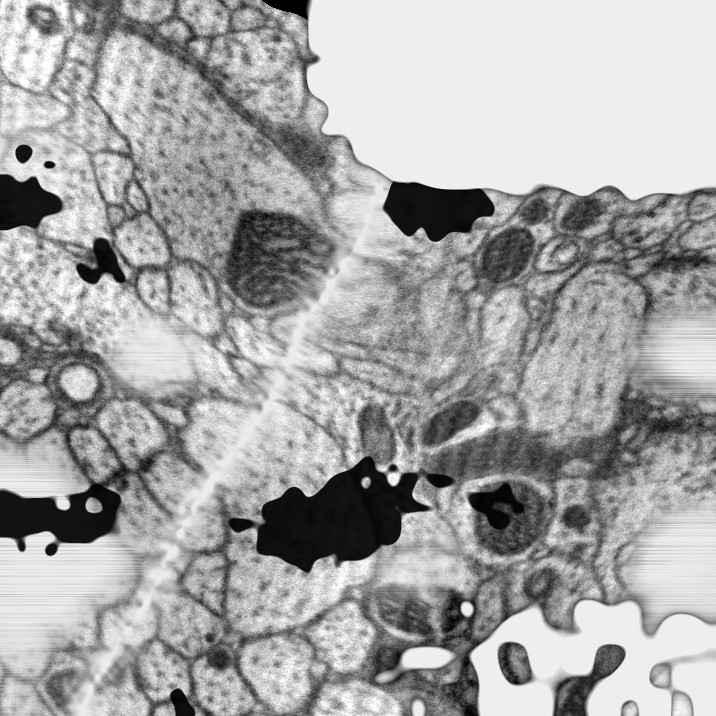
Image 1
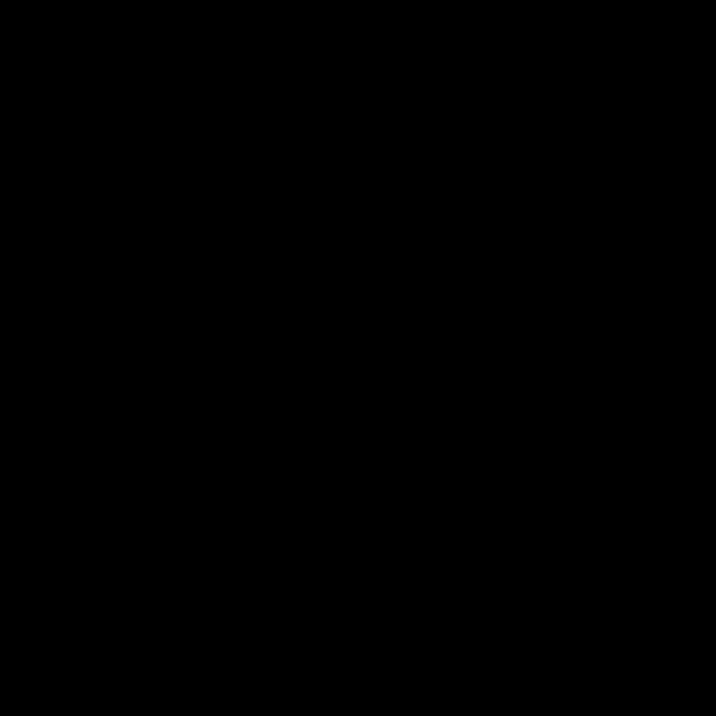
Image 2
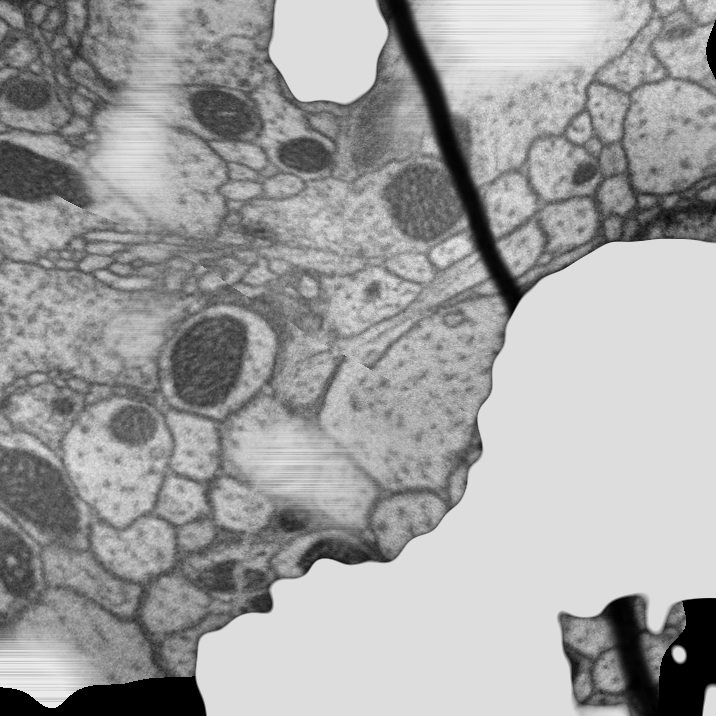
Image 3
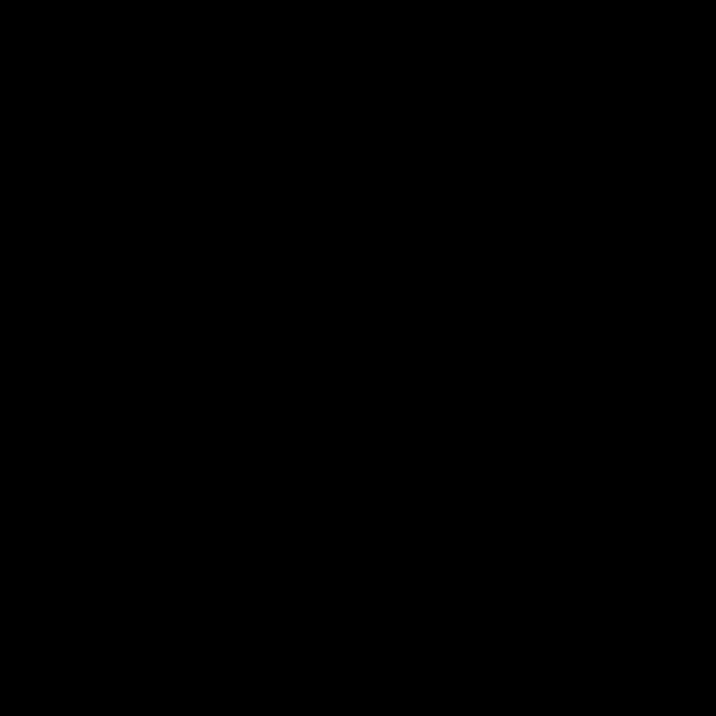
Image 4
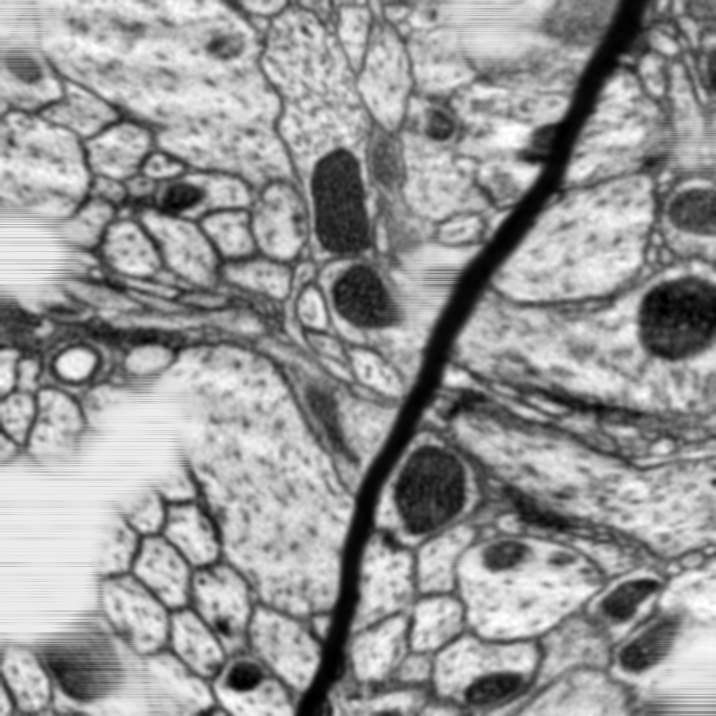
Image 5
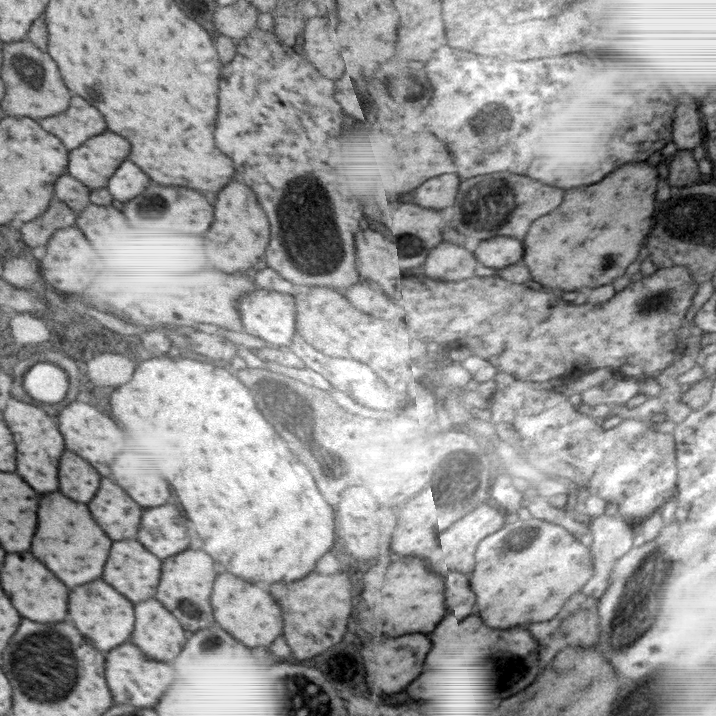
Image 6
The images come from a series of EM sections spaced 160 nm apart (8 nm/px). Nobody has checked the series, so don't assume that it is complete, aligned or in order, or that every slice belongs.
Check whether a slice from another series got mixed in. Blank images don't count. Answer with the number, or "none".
none

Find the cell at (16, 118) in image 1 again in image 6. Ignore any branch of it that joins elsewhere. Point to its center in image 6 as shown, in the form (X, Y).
(34, 89)

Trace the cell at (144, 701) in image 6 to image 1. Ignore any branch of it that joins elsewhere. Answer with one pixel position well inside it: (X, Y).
(164, 677)

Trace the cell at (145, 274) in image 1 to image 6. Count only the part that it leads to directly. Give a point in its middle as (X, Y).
(69, 264)

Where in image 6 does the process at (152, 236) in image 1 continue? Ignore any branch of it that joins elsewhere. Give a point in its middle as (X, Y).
(160, 209)

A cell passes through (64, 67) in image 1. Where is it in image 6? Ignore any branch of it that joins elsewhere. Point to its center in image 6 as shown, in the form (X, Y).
(80, 121)

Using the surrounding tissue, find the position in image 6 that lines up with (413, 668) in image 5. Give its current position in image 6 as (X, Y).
(426, 689)

